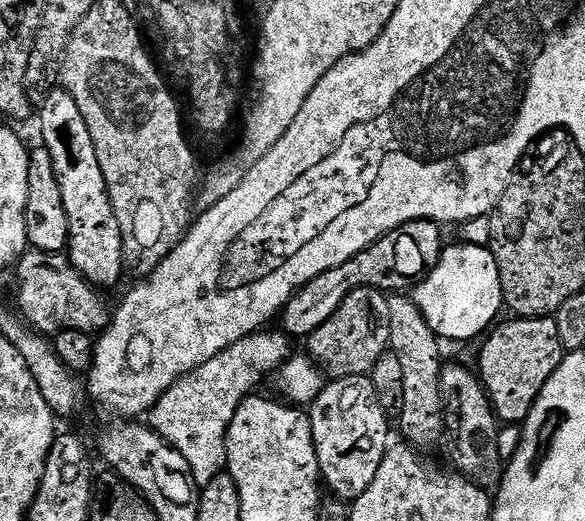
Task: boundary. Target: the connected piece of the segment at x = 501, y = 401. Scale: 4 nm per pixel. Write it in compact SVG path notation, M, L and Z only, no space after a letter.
M531 316L528 318L509 318L506 324L498 323L484 337L485 345L481 348L481 370L479 379L489 397L498 421L506 425L520 425L531 414L547 378L559 370L559 362L565 357L566 350L560 342L558 327L553 318L548 316Z

